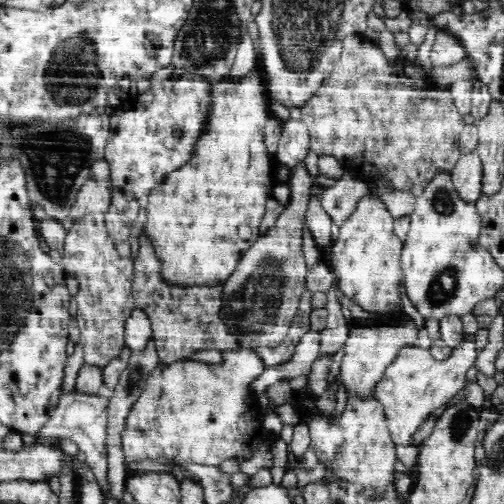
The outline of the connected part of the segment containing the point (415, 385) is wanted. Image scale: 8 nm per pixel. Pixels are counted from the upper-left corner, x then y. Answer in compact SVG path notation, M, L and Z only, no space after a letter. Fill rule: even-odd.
M479 324L478 330L452 348L444 360L436 360L429 350L414 345L399 350L396 360L386 369L383 379L376 385L375 397L384 405L388 425L396 445L410 445L416 430L432 415L433 410L456 396L466 386L466 374L474 368L478 358L478 342L482 340L483 329L488 325Z

